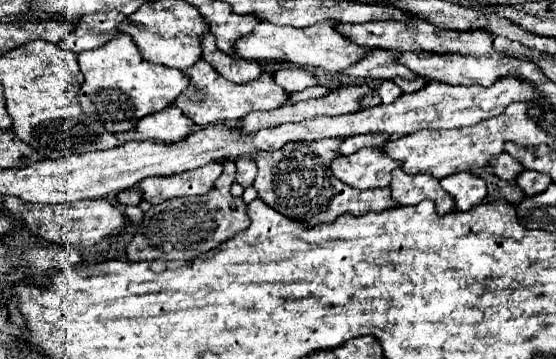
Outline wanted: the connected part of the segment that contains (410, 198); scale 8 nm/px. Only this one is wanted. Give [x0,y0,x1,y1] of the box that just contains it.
[390,169,454,215]

